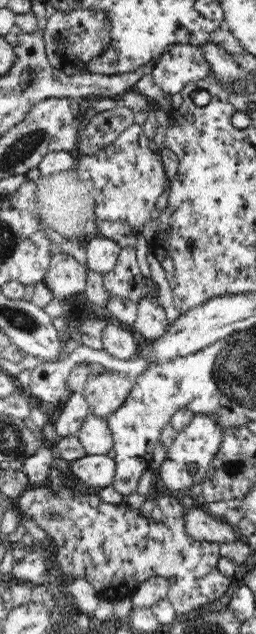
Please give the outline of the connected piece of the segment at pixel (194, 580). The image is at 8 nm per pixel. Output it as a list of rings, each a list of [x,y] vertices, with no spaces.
[[[48,484],[29,486],[18,497],[19,510],[27,518],[35,520],[40,527],[53,538],[53,547],[58,547],[58,568],[62,573],[70,574],[74,578],[84,577],[94,586],[99,595],[111,601],[131,598],[136,588],[147,578],[161,576],[169,580],[170,587],[165,597],[175,608],[179,618],[190,616],[202,610],[203,605],[219,599],[226,593],[231,580],[216,569],[216,561],[220,558],[220,543],[199,541],[182,528],[182,520],[174,514],[172,526],[155,522],[152,517],[146,518],[140,514],[140,509],[128,507],[126,504],[112,504],[102,501],[98,494],[74,495],[67,488],[54,492]]]

